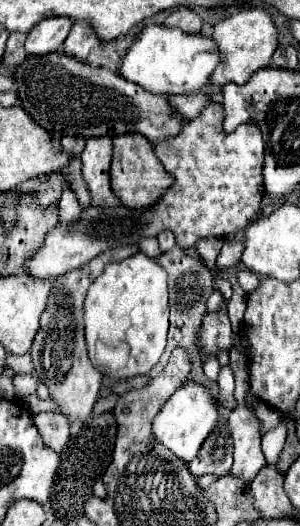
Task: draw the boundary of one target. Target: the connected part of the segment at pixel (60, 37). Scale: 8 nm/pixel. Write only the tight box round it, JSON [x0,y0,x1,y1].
[25,18,75,56]

